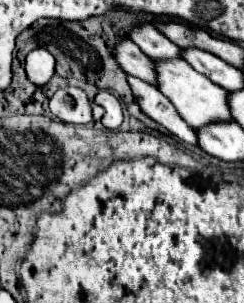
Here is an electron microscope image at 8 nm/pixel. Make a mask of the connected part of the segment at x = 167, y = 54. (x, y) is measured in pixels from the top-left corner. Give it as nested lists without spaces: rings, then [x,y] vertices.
[[[141,25],[131,31],[131,41],[141,47],[151,59],[155,61],[171,61],[171,59],[183,59],[183,49],[169,41],[157,27],[153,25]]]

